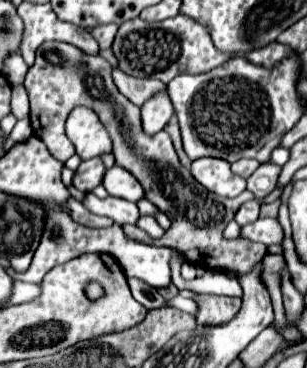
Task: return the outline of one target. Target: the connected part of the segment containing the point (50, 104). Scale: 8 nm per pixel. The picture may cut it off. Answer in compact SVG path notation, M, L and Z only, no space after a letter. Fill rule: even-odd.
M45 41L37 49L35 65L25 75L23 83L31 99L31 127L33 133L45 141L55 159L65 163L73 155L74 145L65 134L65 119L71 109L83 105L97 113L113 141L113 155L119 167L127 169L143 187L145 199L149 199L161 213L171 219L171 227L161 239L153 243L179 251L187 263L203 269L217 269L235 273L237 277L251 273L253 267L267 253L265 245L243 239L225 241L223 229L235 217L241 203L255 199L249 191L243 191L235 199L223 199L203 185L199 185L189 169L179 163L175 149L149 149L149 135L141 127L139 107L127 101L111 81L111 65L101 55L87 55L69 43Z

